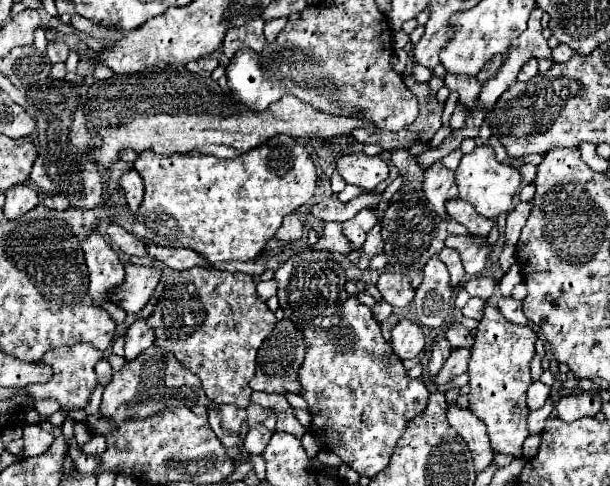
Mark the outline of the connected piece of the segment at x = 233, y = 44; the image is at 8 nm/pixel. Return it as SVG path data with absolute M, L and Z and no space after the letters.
M255 17L247 25L227 31L227 35L223 39L223 53L231 59L235 55L235 51L239 51L243 47L249 47L259 53L259 51L263 51L265 45L267 45L267 39L263 35L263 21L259 17Z

